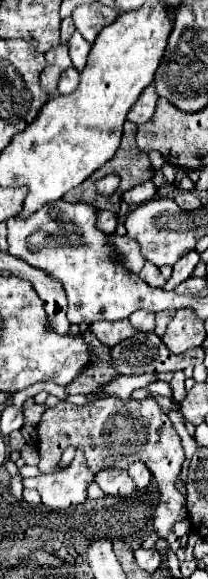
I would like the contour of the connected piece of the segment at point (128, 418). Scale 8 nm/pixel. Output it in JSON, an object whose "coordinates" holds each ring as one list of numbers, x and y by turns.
{"coordinates":[[145,397,141,401,137,399,97,399,87,405,73,405,67,401,59,401,53,409,47,409,37,425,37,451,39,451,39,471,41,473,53,473,63,451,73,445,75,449,83,449,87,467,95,473,109,467,121,467,129,469,131,463,141,461,149,467,157,481,159,491,159,507,155,511,155,531,159,537,169,541,169,547,173,551,179,549,181,539,171,533,171,527,175,521,181,521,187,517,185,509,185,497,177,491,175,479,181,471,181,463,185,459,181,439,169,421,169,417,161,411,157,401,153,397]]}

